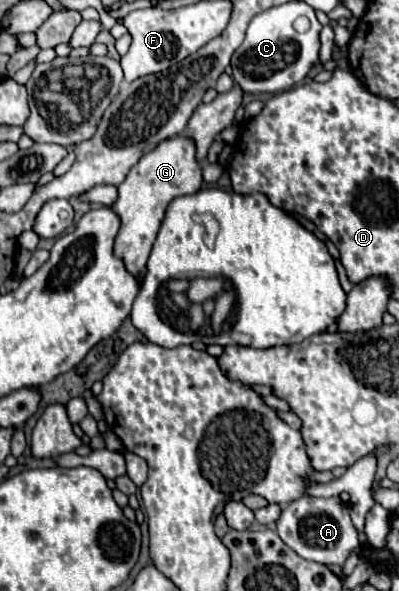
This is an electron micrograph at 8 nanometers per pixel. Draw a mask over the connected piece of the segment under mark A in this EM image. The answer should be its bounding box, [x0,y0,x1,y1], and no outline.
[277,495,361,565]

